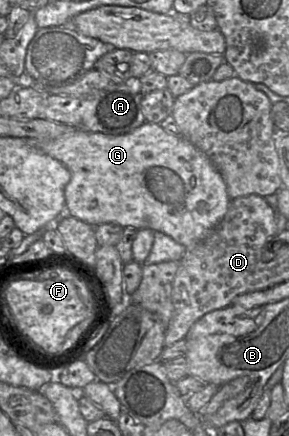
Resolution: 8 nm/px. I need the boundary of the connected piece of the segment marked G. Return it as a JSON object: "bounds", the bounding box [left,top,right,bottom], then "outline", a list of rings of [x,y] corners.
{"bounds":[38,122,231,247],"outline":[[[145,122],[131,132],[120,135],[108,135],[76,129],[74,132],[65,134],[56,139],[38,140],[43,141],[41,143],[41,151],[60,161],[71,174],[70,181],[65,187],[67,214],[86,222],[92,227],[96,227],[103,223],[115,223],[123,228],[133,227],[136,230],[149,228],[153,231],[159,231],[168,235],[184,247],[190,247],[202,240],[211,230],[213,230],[223,219],[228,210],[231,199],[227,193],[225,181],[213,162],[183,136],[169,133],[159,124]]]}

